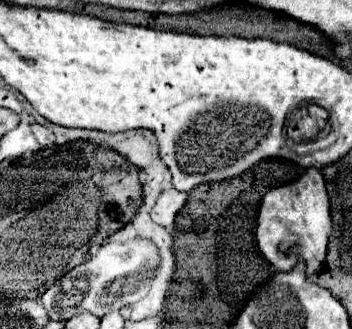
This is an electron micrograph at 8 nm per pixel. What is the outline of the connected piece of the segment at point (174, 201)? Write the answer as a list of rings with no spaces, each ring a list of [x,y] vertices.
[[[177,189],[163,191],[163,193],[157,197],[157,203],[155,203],[153,209],[151,209],[151,219],[171,231],[171,229],[173,229],[175,215],[177,215],[177,211],[185,205],[185,201],[187,201],[187,193],[179,193]]]

